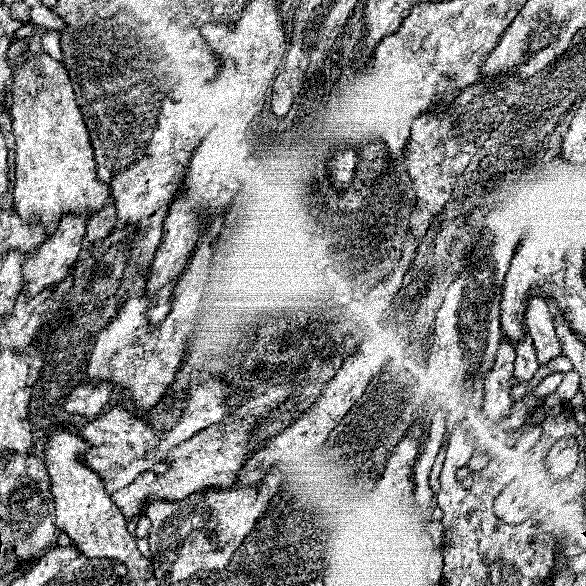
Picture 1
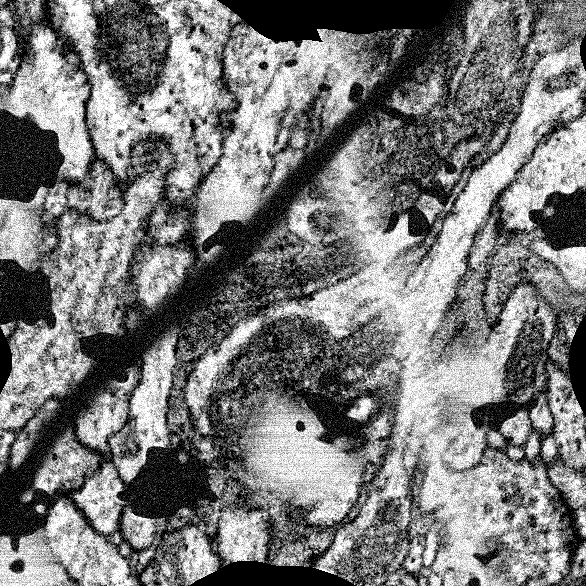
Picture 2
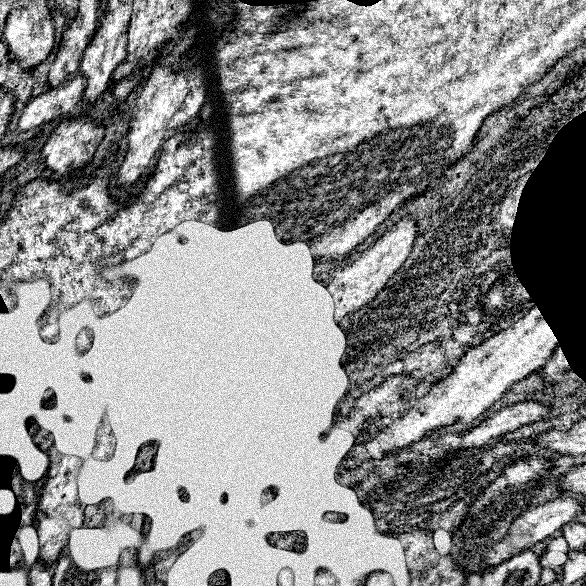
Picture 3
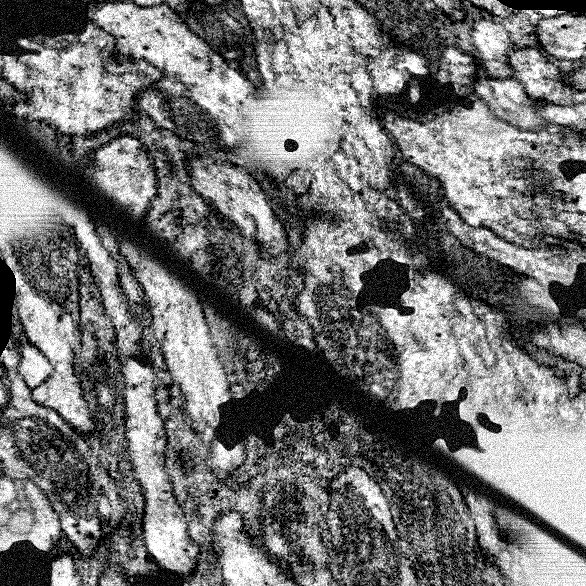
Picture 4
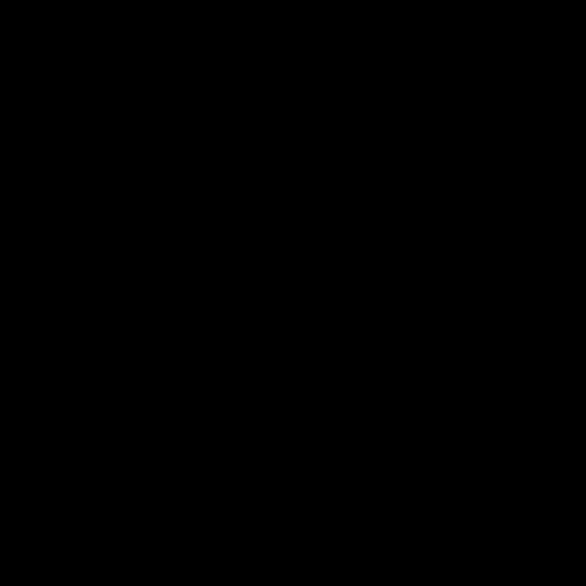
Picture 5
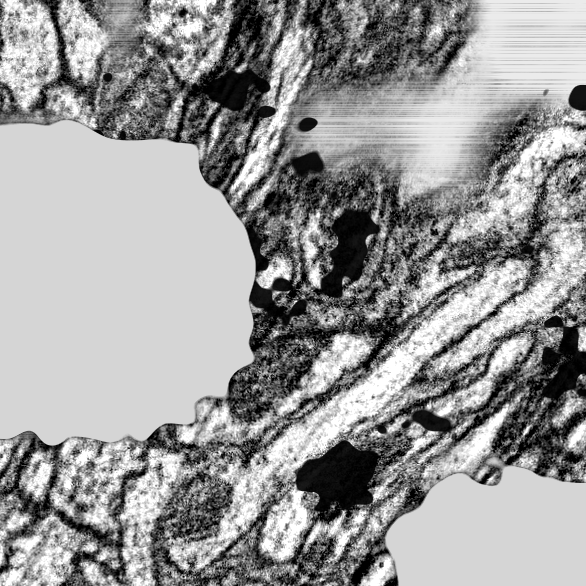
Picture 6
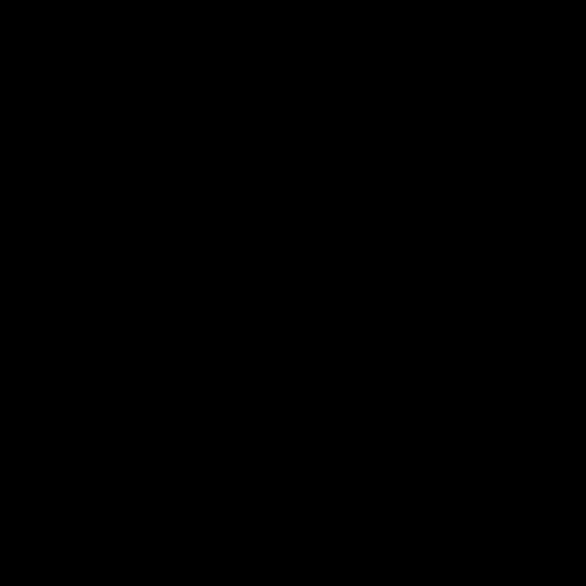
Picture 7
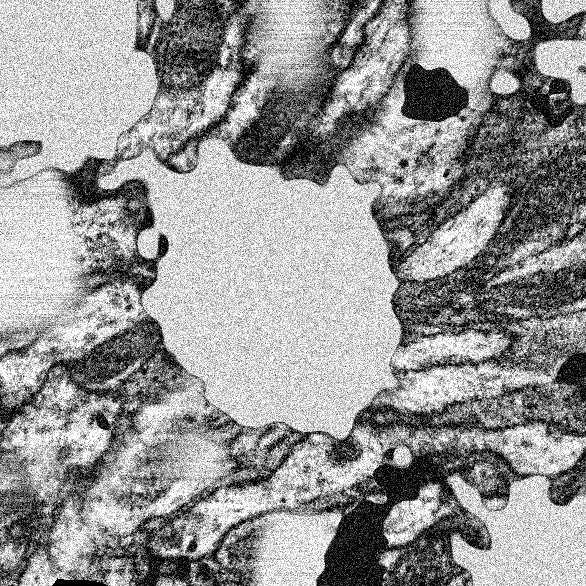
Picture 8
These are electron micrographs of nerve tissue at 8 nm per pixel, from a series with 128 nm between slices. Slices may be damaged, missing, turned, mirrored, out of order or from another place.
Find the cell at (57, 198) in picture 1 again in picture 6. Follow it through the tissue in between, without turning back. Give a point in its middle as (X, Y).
(31, 62)

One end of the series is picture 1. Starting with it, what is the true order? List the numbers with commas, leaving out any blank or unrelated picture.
1, 2, 6, 8, 4, 3

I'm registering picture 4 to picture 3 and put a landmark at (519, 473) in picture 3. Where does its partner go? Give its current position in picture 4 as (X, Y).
(87, 490)

